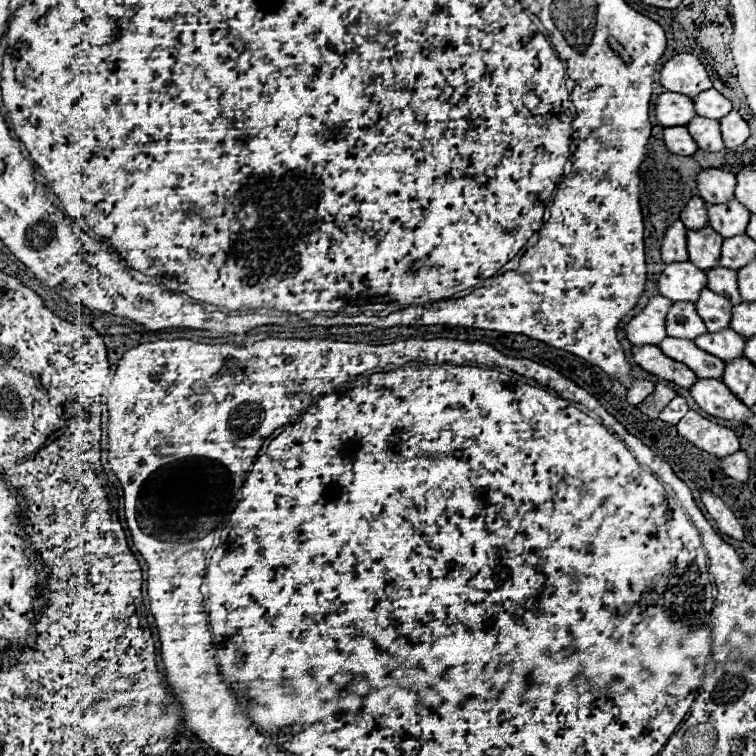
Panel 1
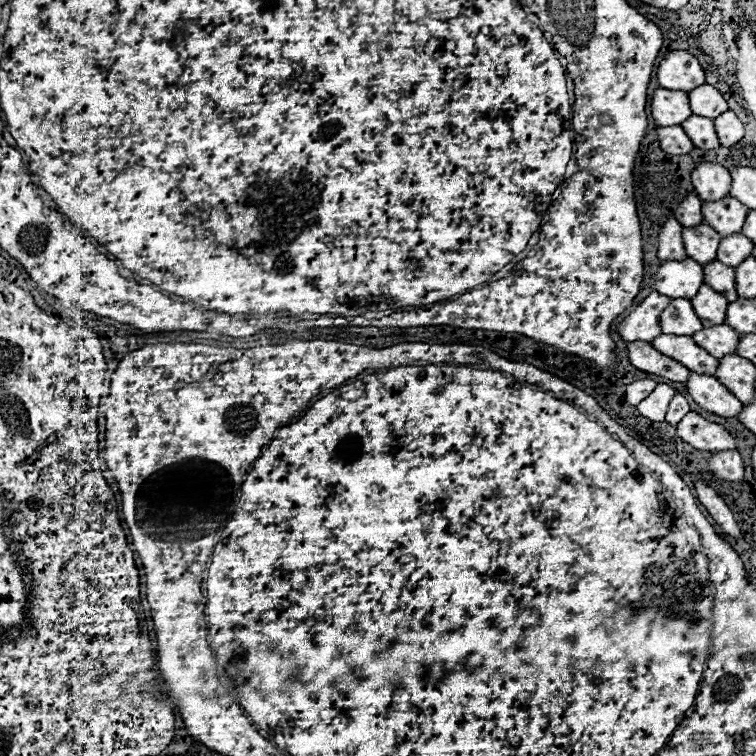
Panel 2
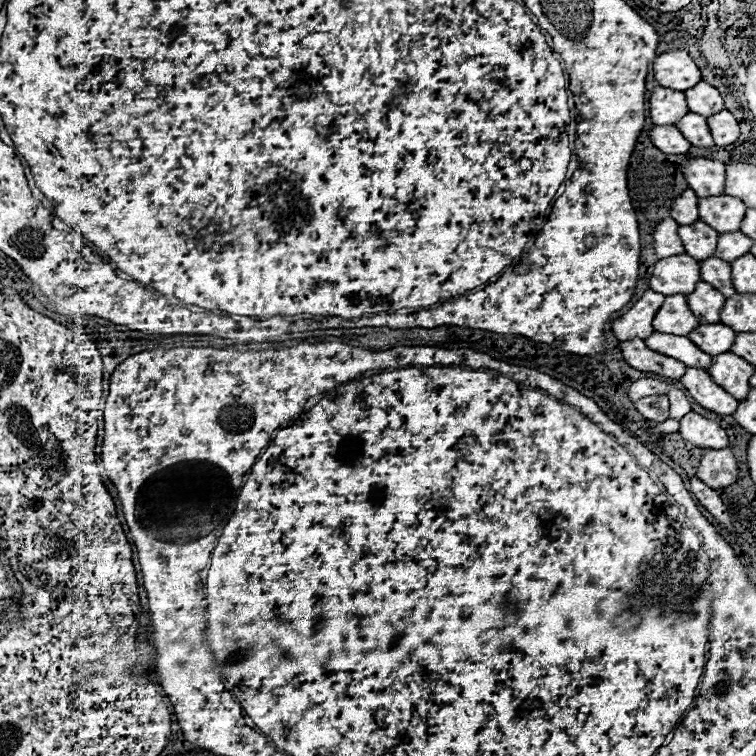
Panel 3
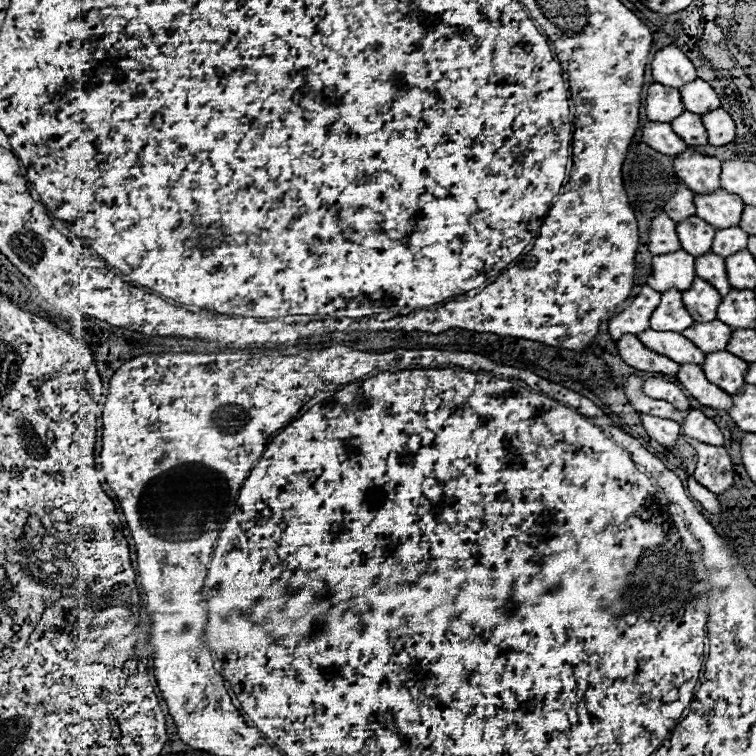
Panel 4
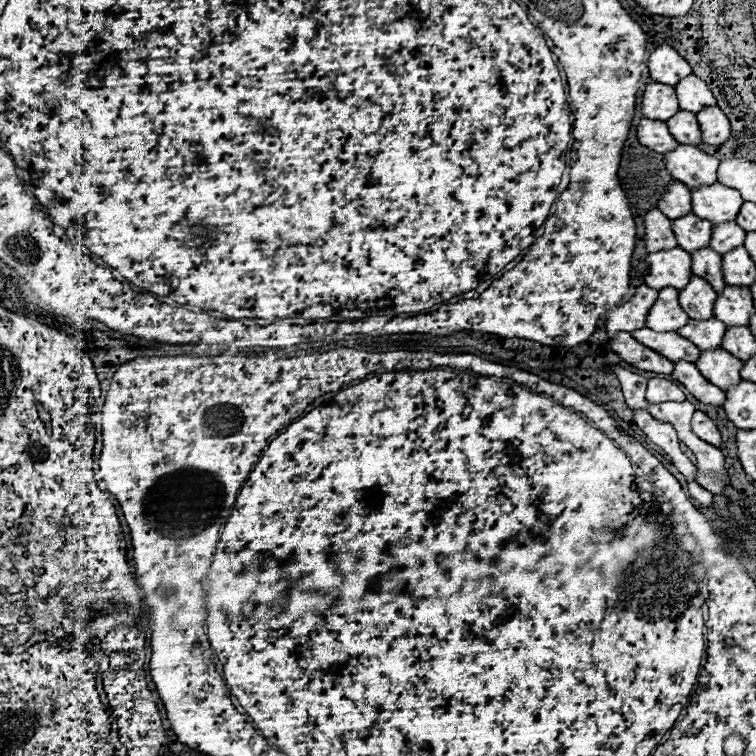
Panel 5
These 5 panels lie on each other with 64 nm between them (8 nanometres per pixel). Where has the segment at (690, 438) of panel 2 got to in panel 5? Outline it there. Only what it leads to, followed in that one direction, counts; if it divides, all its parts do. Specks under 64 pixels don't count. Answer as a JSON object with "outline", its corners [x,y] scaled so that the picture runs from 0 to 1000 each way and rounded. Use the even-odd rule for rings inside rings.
{"outline":[[[926,542],[918,545],[913,566],[926,582],[931,582],[931,585],[937,585],[942,590],[952,590],[952,571],[950,571],[947,561],[931,545],[926,545]]]}

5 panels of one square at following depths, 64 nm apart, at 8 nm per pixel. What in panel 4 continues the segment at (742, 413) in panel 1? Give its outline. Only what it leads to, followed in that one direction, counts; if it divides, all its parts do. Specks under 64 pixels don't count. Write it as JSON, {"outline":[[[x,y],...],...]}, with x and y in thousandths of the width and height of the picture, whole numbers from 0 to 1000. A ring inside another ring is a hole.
{"outline":[[[902,481],[894,500],[905,508],[905,513],[926,534],[931,534],[937,540],[944,540],[944,542],[960,542],[960,545],[968,540],[968,524],[960,521],[947,508],[937,505],[937,500],[931,497],[926,484],[921,484],[921,481]]]}

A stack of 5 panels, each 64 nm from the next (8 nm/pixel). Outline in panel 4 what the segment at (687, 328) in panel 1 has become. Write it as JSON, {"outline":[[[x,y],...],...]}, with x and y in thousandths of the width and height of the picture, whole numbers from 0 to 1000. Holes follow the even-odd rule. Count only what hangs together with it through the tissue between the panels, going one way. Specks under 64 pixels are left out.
{"outline":[[[884,384],[881,389],[876,389],[876,399],[870,402],[870,407],[865,410],[865,415],[860,421],[862,437],[902,439],[902,437],[913,434],[915,429],[918,429],[918,423],[910,415],[910,410],[905,407],[902,389],[897,389],[897,384]]]}

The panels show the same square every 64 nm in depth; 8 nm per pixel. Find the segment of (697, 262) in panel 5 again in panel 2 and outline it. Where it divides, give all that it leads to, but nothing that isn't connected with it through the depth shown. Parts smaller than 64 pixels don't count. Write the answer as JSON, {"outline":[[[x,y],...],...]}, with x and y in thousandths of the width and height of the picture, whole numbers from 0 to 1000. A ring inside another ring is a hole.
{"outline":[[[950,344],[939,347],[937,352],[931,352],[931,370],[939,381],[944,381],[947,386],[952,386],[955,392],[963,394],[963,399],[971,399],[976,397],[976,389],[974,389],[974,362],[971,362],[971,354],[966,352],[958,352],[952,349]]]}

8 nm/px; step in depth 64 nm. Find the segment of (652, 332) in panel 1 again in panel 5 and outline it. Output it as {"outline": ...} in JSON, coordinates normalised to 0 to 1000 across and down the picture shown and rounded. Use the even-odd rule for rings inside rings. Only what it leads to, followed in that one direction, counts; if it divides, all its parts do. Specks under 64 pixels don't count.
{"outline":[[[844,378],[844,386],[823,405],[812,407],[802,418],[802,439],[810,447],[817,439],[839,439],[854,431],[854,418],[865,399],[870,397],[870,386],[857,378]]]}

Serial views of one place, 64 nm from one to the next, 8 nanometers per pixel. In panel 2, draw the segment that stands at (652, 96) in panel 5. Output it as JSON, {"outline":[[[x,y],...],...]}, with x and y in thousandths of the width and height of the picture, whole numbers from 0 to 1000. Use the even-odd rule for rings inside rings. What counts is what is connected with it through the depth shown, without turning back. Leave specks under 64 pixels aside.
{"outline":[[[868,119],[862,138],[860,138],[862,153],[870,167],[897,167],[907,156],[915,153],[910,124],[905,122],[889,122],[889,119]]]}

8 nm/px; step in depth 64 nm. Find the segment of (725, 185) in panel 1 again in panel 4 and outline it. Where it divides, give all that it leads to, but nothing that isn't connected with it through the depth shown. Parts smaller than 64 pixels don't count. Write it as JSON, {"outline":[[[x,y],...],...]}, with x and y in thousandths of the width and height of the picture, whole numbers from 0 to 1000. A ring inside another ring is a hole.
{"outline":[[[910,196],[894,206],[892,228],[921,257],[939,257],[942,251],[952,251],[955,214],[944,206],[931,206]]]}

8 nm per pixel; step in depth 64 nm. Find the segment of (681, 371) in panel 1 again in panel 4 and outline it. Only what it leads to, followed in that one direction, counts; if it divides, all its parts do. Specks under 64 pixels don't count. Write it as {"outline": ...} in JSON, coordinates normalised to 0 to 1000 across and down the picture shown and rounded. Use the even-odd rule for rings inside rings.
{"outline":[[[828,442],[823,450],[815,452],[817,458],[817,466],[823,471],[823,476],[841,487],[841,489],[849,489],[849,492],[873,492],[873,495],[881,495],[881,497],[894,497],[897,489],[899,489],[899,481],[876,471],[876,468],[868,468],[862,466],[860,460],[854,460],[841,444],[836,442]]]}

